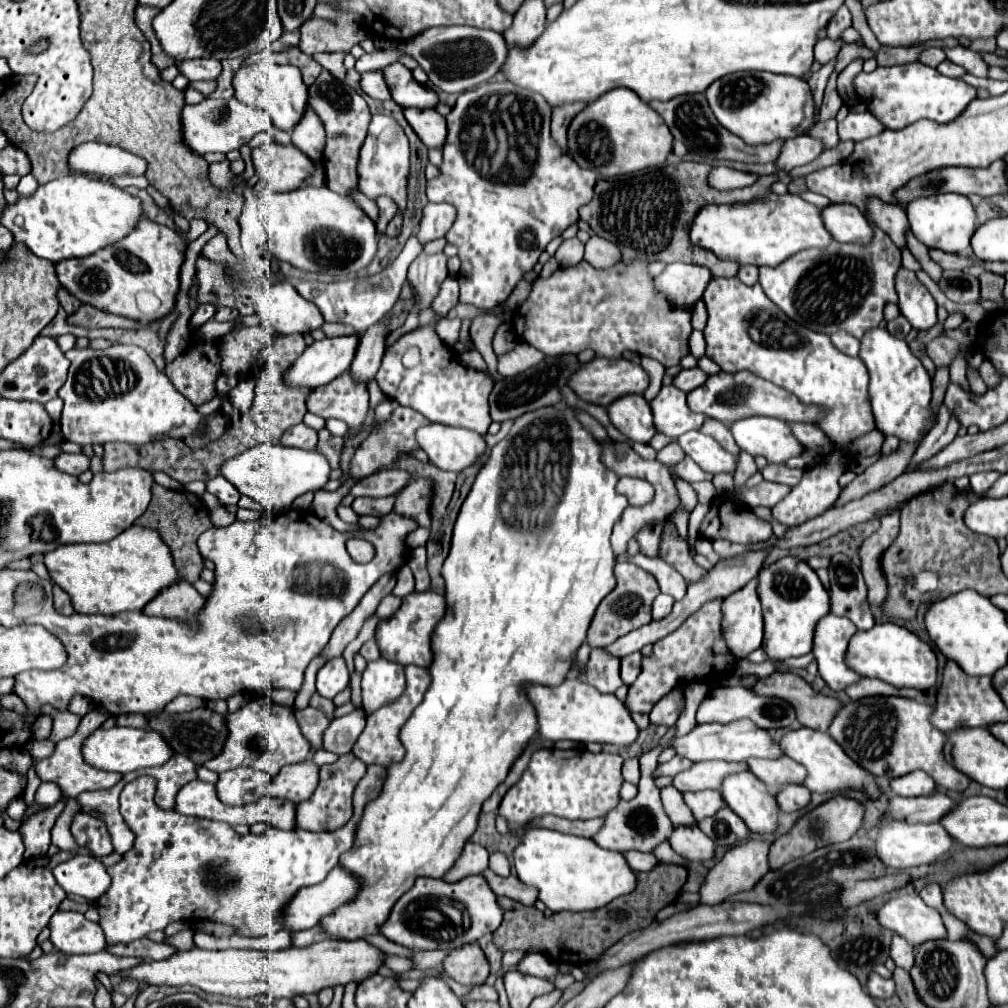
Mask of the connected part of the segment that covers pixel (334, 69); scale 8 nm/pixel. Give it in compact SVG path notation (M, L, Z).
M316 53L314 55L314 59L340 81L344 81L344 77L346 77L346 67L342 63L344 57L346 57L346 53Z

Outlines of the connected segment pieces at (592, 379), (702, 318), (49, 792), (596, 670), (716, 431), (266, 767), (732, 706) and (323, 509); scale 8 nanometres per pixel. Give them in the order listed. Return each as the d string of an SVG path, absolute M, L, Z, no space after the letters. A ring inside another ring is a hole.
M596 357L590 363L582 365L570 379L568 379L568 387L582 399L588 403L596 403L602 407L608 407L614 399L622 397L624 393L644 393L648 387L648 375L640 365L634 365L632 361L626 359L604 359L604 357Z
M698 299L692 305L692 327L698 331L702 331L706 327L706 307L704 307L702 299Z
M42 783L42 785L38 787L38 791L36 791L34 805L26 809L22 821L26 821L26 819L28 819L30 815L34 815L34 813L40 813L40 811L44 811L44 809L54 807L60 797L62 797L62 791L60 791L58 787L52 787L52 783Z
M592 649L586 681L600 693L614 693L622 685L620 661L608 655L604 649Z
M706 419L704 425L700 427L700 433L706 433L706 435L714 437L714 439L716 439L726 451L730 451L732 455L740 455L740 447L736 445L730 429L728 429L724 423L720 423L720 421L716 421L716 419Z
M258 695L248 701L242 709L226 713L224 721L228 729L228 739L224 743L222 753L204 763L204 767L210 771L224 773L236 767L256 767L274 777L284 765L300 763L308 757L310 743L302 737L292 707L278 705L266 695Z
M720 685L720 687L710 689L696 711L698 723L728 723L728 721L738 721L738 719L752 719L758 727L778 729L778 727L788 727L796 719L796 713L792 711L790 703L776 699L776 697L754 695L750 689L742 685L736 685L736 687Z
M316 491L316 497L312 501L312 511L324 519L328 525L332 525L338 531L354 531L363 529L358 524L348 525L344 523L338 515L336 515L336 505L342 501L342 497L348 495L348 491L332 491L332 493L326 493L326 491Z

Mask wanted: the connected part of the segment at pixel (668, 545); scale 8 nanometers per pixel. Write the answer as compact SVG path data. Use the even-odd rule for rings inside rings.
M668 521L664 527L664 537L660 543L660 559L664 559L668 565L672 565L686 579L686 583L692 583L696 579L700 579L700 575L706 573L702 567L698 567L692 561L686 541L680 539L676 525L672 521Z

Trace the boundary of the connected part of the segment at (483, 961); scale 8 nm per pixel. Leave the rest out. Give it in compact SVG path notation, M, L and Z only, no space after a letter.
M472 943L446 957L444 973L460 985L484 985L490 975L490 965L478 943Z

